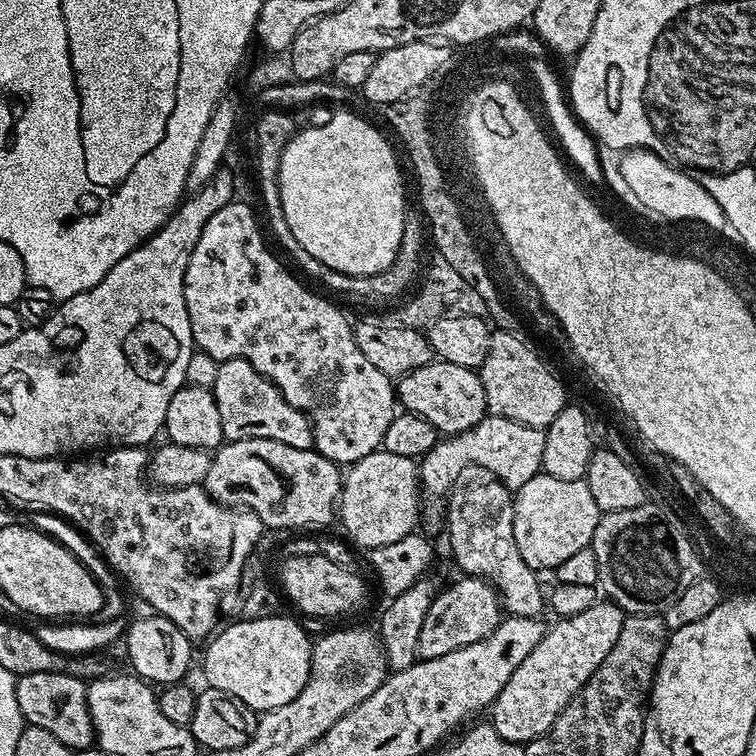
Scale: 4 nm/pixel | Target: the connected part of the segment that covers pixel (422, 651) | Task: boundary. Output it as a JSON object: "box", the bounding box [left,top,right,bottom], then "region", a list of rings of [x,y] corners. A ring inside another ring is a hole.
{"box":[416,576,502,660],"region":[[[477,576],[459,579],[449,588],[441,587],[437,591],[436,597],[430,602],[430,610],[426,610],[426,618],[422,618],[422,631],[418,634],[416,651],[421,660],[442,658],[442,654],[450,654],[450,650],[470,646],[470,642],[478,642],[483,636],[488,636],[500,624],[502,605],[495,588]]]}

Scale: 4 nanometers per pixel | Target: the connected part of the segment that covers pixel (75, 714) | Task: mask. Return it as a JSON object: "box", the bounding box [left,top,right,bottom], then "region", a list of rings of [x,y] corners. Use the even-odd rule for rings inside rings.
{"box":[16,672,96,750],"region":[[[66,672],[26,674],[16,681],[18,710],[22,710],[25,725],[42,726],[54,734],[67,748],[79,750],[93,747],[96,731],[88,713],[88,684]]]}

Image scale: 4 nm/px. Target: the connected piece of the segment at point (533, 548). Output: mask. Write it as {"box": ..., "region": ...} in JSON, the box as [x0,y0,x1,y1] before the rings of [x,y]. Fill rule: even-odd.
{"box":[512,474,602,570],"region":[[[543,474],[530,478],[526,486],[515,489],[512,505],[514,542],[518,542],[518,554],[522,554],[522,562],[526,562],[526,566],[537,570],[555,570],[566,562],[566,558],[589,547],[594,538],[594,526],[598,526],[602,515],[587,482],[562,482],[562,478]]]}

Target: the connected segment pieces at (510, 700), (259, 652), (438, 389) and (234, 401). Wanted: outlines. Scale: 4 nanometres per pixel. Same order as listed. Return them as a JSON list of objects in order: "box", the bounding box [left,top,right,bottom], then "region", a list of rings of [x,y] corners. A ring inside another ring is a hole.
[{"box":[490,602,625,746],"region":[[[597,602],[590,606],[590,610],[582,610],[582,614],[557,619],[556,625],[553,628],[551,625],[545,631],[542,642],[538,642],[538,646],[534,646],[534,650],[530,650],[530,654],[526,654],[522,666],[518,666],[518,670],[514,670],[514,674],[510,674],[510,682],[506,682],[506,686],[502,686],[498,698],[494,698],[490,709],[490,715],[492,715],[490,722],[494,726],[494,730],[498,730],[498,734],[502,734],[502,738],[506,742],[521,746],[547,734],[554,726],[558,714],[562,714],[562,710],[566,710],[566,706],[574,698],[574,694],[578,694],[578,690],[582,690],[582,686],[586,686],[590,674],[594,674],[594,670],[598,670],[598,666],[602,666],[606,654],[610,654],[610,650],[614,650],[614,642],[618,642],[618,634],[622,634],[622,622],[625,615],[617,604]]]},{"box":[204,614,313,714],"region":[[[287,614],[250,620],[240,618],[229,628],[221,627],[207,641],[204,676],[207,687],[217,688],[242,701],[257,714],[294,702],[310,678],[313,641],[304,628]]]},{"box":[395,359,489,436],"region":[[[433,359],[418,370],[410,370],[395,381],[396,399],[405,412],[418,414],[434,426],[437,433],[457,436],[459,432],[478,426],[489,415],[486,406],[486,390],[482,390],[479,371],[466,366],[454,366],[454,362]]]},{"box":[212,361,312,448],"region":[[[223,361],[212,393],[218,402],[225,441],[266,438],[295,448],[312,448],[312,423],[308,421],[308,416],[302,414],[302,410],[290,406],[279,390],[262,374],[258,374],[254,366],[250,366],[250,362]]]}]

